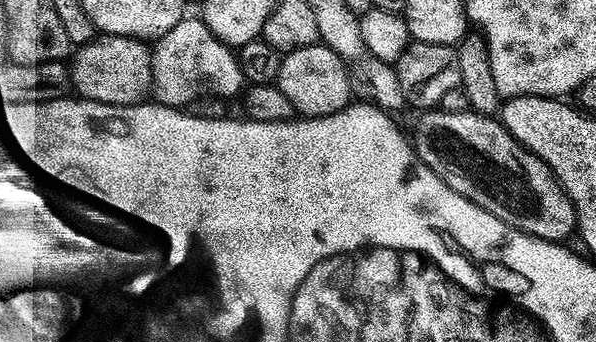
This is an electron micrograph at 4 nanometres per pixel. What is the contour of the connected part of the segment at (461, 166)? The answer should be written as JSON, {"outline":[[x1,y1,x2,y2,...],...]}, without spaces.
{"outline":[[427,109,420,115,423,116,416,121,415,135,413,134,415,152,419,155,421,161,425,161,425,165,429,165,429,169,433,169,433,173,437,173,437,177,441,177,441,181,445,181,445,185,449,185,457,193,461,193,461,197,473,201,481,209,493,213,493,217,501,217,501,221,505,221,509,226,516,227,518,231,524,231,533,237,541,237,542,239,550,239,552,241,567,241,567,238,573,235,573,232,576,230,575,210,569,201,569,197,565,193,565,189,557,181,557,177,549,169,549,165,545,165,545,161,541,161,541,157,537,157,529,149,525,149,525,145,518,143,503,128,503,124,498,118,490,115,480,115,478,111,472,111,470,109,459,113,451,113,442,109]]}

